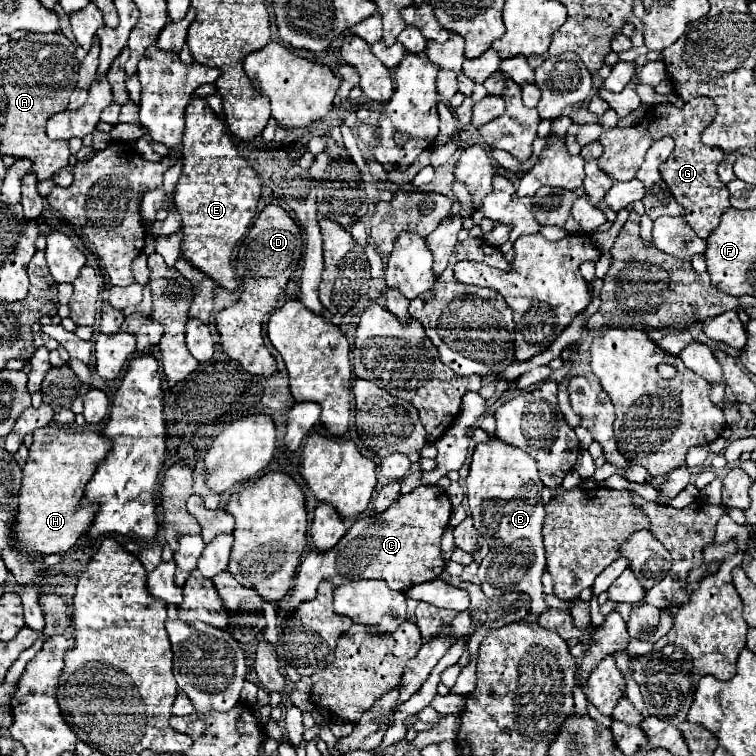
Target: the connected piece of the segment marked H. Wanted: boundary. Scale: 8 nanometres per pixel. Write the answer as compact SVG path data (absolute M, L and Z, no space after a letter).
M48 424L34 430L34 442L28 450L30 458L22 470L12 542L20 552L62 554L86 534L94 518L94 506L80 508L80 500L96 466L110 452L110 440L96 432L80 432L76 428Z

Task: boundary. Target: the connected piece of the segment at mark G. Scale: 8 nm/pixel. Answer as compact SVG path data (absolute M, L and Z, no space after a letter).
M694 98L682 108L676 108L672 104L652 106L648 108L640 124L632 128L614 128L600 134L598 142L604 146L604 154L598 158L598 164L613 180L630 180L632 174L636 174L638 168L642 166L644 150L648 148L648 144L652 144L662 136L672 136L676 148L672 156L660 166L660 176L674 194L676 202L684 206L686 222L690 224L690 228L702 240L706 240L708 234L712 234L712 230L718 226L722 212L730 206L728 188L718 180L716 174L716 168L722 162L724 154L720 150L706 148L700 142L700 134L712 122L712 118L714 118L714 102L710 102L710 98Z

